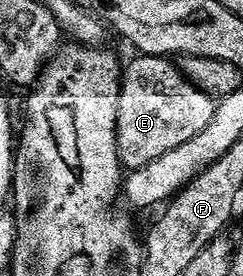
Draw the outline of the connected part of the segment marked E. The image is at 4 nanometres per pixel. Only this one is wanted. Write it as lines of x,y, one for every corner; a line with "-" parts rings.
139,55
130,65
125,65
118,90
118,122
116,125
116,143
118,158
127,169
141,170
148,162
164,158
164,154
175,152
184,142
192,142
212,122
216,107
215,97
202,91
197,84
191,84
186,73
177,63
160,57

